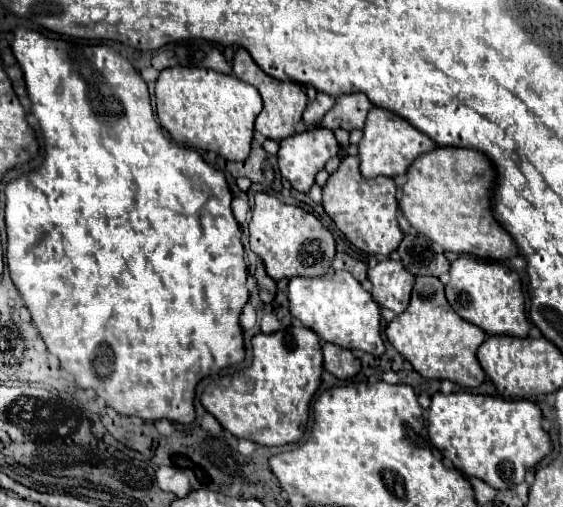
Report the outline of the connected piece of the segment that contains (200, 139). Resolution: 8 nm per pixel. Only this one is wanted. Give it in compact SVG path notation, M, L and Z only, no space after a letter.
M181 65L159 73L155 105L159 123L169 131L173 141L191 149L215 149L227 161L247 159L255 131L251 117L255 119L263 109L259 91L235 75Z

